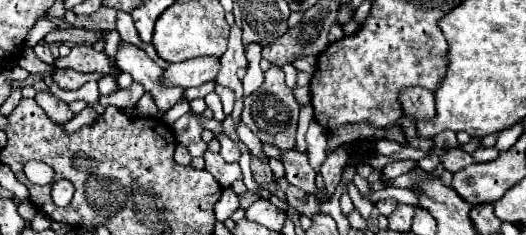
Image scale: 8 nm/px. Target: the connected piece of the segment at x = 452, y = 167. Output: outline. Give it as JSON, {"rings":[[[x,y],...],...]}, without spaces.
{"rings":[[[454,148],[454,150],[450,150],[450,152],[448,152],[446,156],[442,156],[440,160],[442,160],[444,168],[450,170],[450,172],[458,172],[458,170],[462,170],[462,168],[474,164],[472,156],[470,156],[468,152],[464,152],[462,148]]]}

